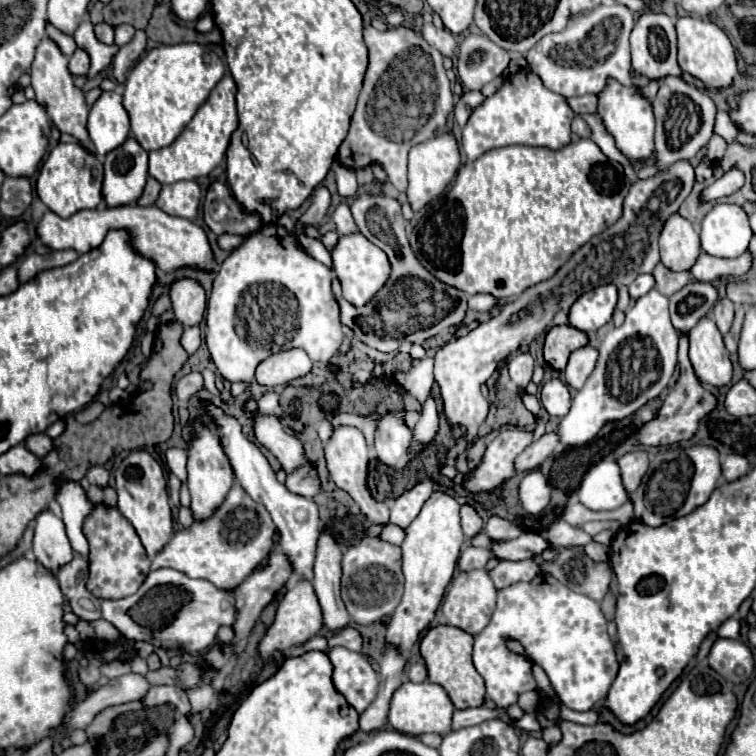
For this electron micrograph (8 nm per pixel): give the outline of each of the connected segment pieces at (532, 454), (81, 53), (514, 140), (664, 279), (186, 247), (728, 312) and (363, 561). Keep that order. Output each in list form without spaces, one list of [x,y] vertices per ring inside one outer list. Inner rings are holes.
[[[544,433],[528,449],[524,449],[522,455],[518,455],[518,461],[516,461],[518,471],[530,471],[532,467],[540,465],[546,457],[550,457],[554,451],[556,451],[554,435],[552,433]]]
[[[76,49],[74,55],[70,57],[68,69],[70,69],[70,73],[74,73],[74,75],[86,75],[88,69],[90,69],[90,55],[88,55],[84,49]]]
[[[522,69],[514,77],[506,79],[492,97],[484,99],[472,111],[466,127],[462,129],[462,147],[470,161],[478,159],[490,149],[508,145],[530,145],[556,151],[570,143],[572,119],[574,111],[570,109],[566,99],[546,89],[538,75],[528,69]]]
[[[658,263],[658,265],[654,267],[652,275],[654,275],[654,279],[656,279],[656,289],[658,289],[662,295],[666,295],[666,297],[674,295],[676,291],[680,291],[682,287],[686,287],[686,285],[692,281],[690,271],[672,271],[672,269],[664,267],[662,263]]]
[[[126,205],[122,209],[106,209],[96,207],[96,209],[84,209],[74,213],[68,219],[58,217],[52,211],[46,211],[36,223],[36,235],[38,239],[50,247],[50,249],[76,249],[78,253],[88,253],[90,249],[98,247],[106,233],[112,229],[124,229],[130,235],[130,243],[136,253],[142,257],[154,261],[154,265],[162,271],[174,271],[178,267],[190,265],[190,267],[200,267],[200,269],[214,269],[212,261],[212,251],[206,239],[206,233],[194,225],[192,221],[184,217],[174,217],[158,209],[156,205],[152,207],[140,207],[140,205]]]
[[[726,297],[720,299],[714,305],[714,309],[712,309],[712,319],[716,321],[720,333],[726,335],[728,329],[730,329],[730,325],[732,325],[732,319],[734,319],[734,303],[730,299],[726,299]]]
[[[364,537],[360,545],[350,547],[342,559],[342,599],[354,623],[372,625],[376,619],[388,617],[394,613],[396,605],[402,599],[402,569],[398,575],[400,547],[390,545],[382,539]]]

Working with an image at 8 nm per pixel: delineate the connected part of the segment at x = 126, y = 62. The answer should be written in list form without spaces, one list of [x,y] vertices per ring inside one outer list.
[[[136,31],[134,39],[118,49],[118,53],[114,55],[114,61],[112,61],[114,77],[118,79],[118,83],[124,83],[126,71],[128,71],[128,69],[132,67],[132,63],[144,53],[144,49],[146,49],[146,35],[144,35],[144,31]]]

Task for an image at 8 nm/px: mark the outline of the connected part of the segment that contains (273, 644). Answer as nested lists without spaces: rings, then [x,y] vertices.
[[[300,579],[292,589],[286,591],[286,595],[282,597],[278,611],[276,611],[276,619],[270,625],[270,629],[266,631],[264,639],[260,641],[260,655],[266,657],[272,651],[284,651],[288,647],[294,645],[302,645],[306,643],[310,637],[314,637],[318,631],[322,629],[322,611],[320,611],[320,603],[318,597],[314,593],[314,587],[310,581]]]

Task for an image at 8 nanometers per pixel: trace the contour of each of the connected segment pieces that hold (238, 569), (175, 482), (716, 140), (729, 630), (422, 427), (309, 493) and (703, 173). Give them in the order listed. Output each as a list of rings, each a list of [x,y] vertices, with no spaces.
[[[234,483],[230,493],[226,495],[224,503],[204,521],[194,521],[190,527],[180,527],[172,539],[164,545],[164,549],[152,559],[152,571],[156,569],[162,569],[162,567],[170,567],[170,569],[176,569],[188,577],[194,577],[194,579],[206,579],[210,583],[214,583],[218,589],[226,589],[226,591],[232,591],[236,589],[258,565],[260,561],[264,561],[270,551],[272,551],[272,537],[276,533],[276,527],[270,519],[270,515],[266,513],[266,509],[262,505],[258,505],[256,501],[250,499],[250,495],[238,485]]]
[[[170,473],[170,477],[168,477],[168,495],[170,495],[170,501],[172,501],[172,505],[174,505],[176,509],[180,509],[178,493],[180,493],[180,479]]]
[[[712,135],[712,139],[706,145],[706,157],[708,159],[722,159],[724,151],[726,151],[726,141],[720,135]]]
[[[732,619],[730,621],[724,621],[718,629],[718,637],[728,637],[728,639],[738,639],[740,637],[740,621],[738,619]]]
[[[430,397],[424,403],[422,417],[416,423],[416,427],[414,427],[414,439],[418,439],[418,441],[432,441],[436,437],[436,433],[438,433],[438,411],[436,411],[434,399]]]
[[[298,469],[286,477],[288,491],[302,495],[302,497],[314,497],[320,491],[320,479],[316,469]]]
[[[704,161],[696,167],[696,181],[706,181],[706,179],[712,179],[712,173],[716,169],[716,163],[712,161]]]

